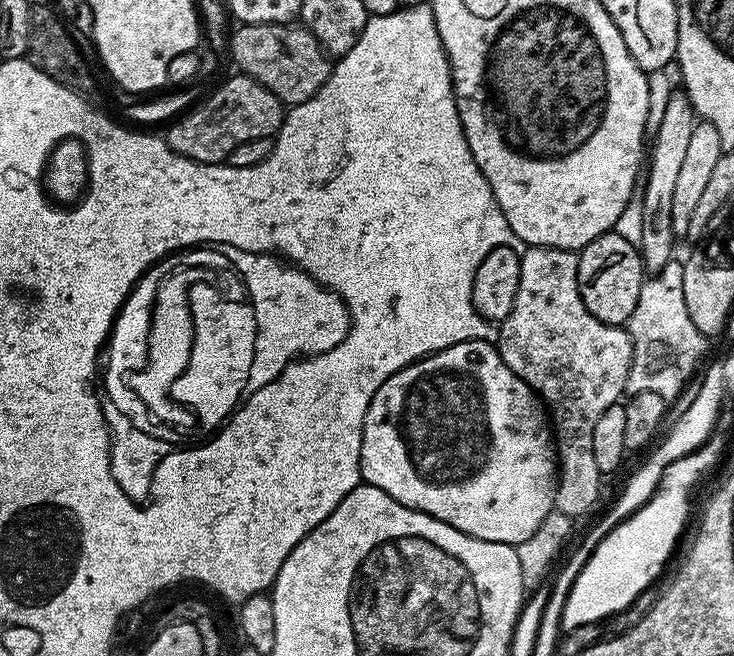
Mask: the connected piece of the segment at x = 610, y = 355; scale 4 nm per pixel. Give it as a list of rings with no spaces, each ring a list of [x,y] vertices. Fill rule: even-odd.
[[[528,246],[520,252],[520,277],[514,306],[505,320],[499,321],[494,341],[500,350],[502,362],[532,387],[533,392],[546,405],[554,433],[558,479],[556,482],[555,511],[571,518],[584,516],[600,496],[602,473],[594,462],[594,426],[610,406],[621,403],[628,386],[632,365],[632,340],[627,327],[603,324],[586,310],[578,290],[578,255],[561,248]]]

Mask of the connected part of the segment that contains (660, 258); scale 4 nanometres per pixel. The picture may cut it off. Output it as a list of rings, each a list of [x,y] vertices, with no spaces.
[[[683,90],[672,91],[670,102],[666,102],[666,111],[662,113],[662,122],[658,122],[658,130],[650,140],[652,158],[649,164],[648,161],[646,164],[646,176],[648,172],[648,178],[645,182],[643,179],[642,192],[644,188],[644,197],[640,200],[640,240],[638,239],[638,247],[640,249],[640,256],[644,260],[645,269],[652,274],[662,270],[662,266],[666,266],[666,262],[670,262],[674,258],[672,247],[678,244],[678,238],[672,233],[672,219],[670,218],[670,213],[674,206],[674,185],[680,173],[686,150],[690,147],[690,134],[694,134],[697,123],[698,117],[696,111],[692,109],[688,93]]]

